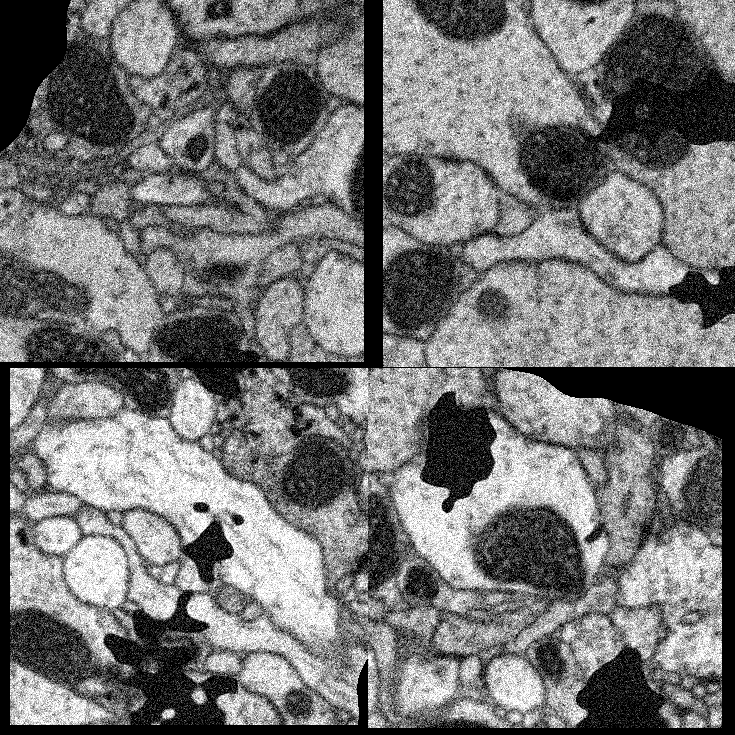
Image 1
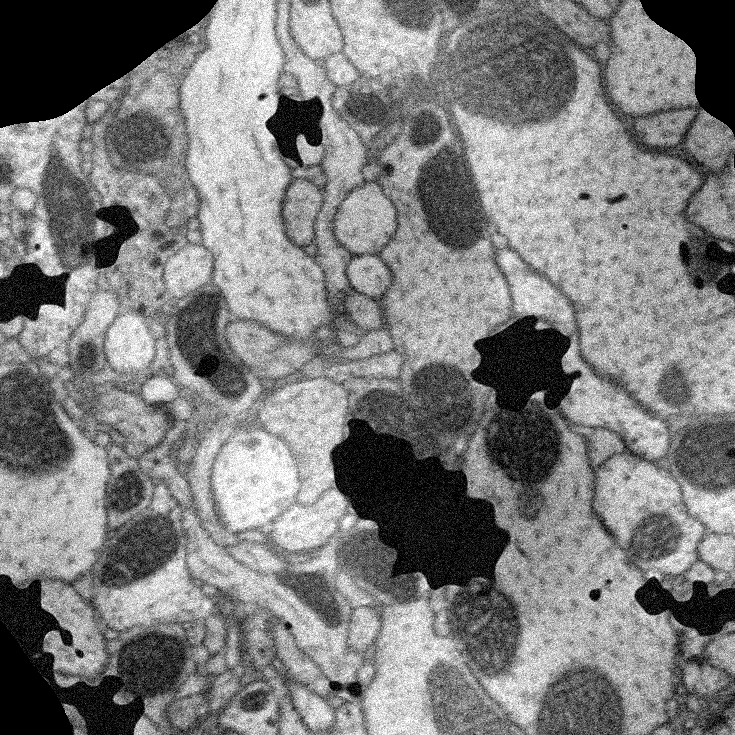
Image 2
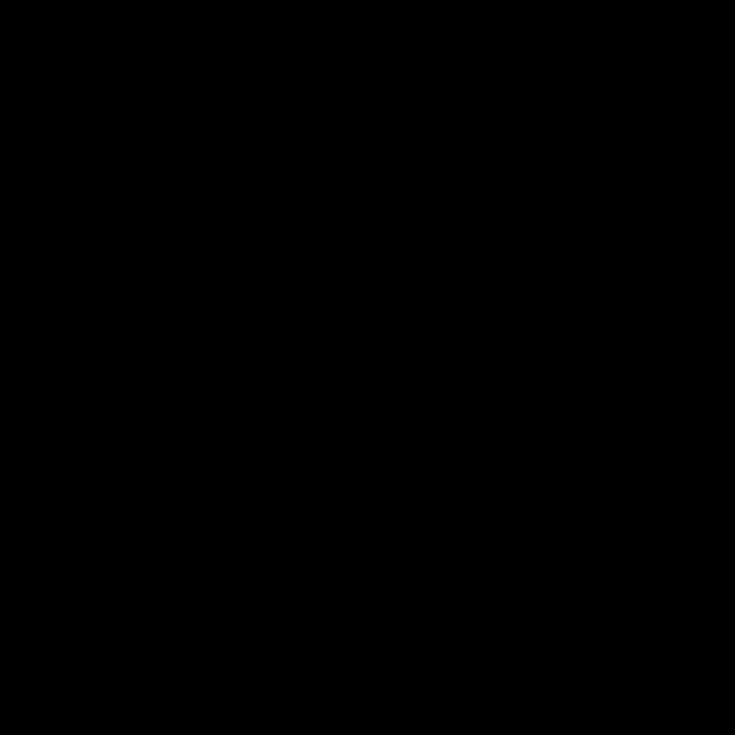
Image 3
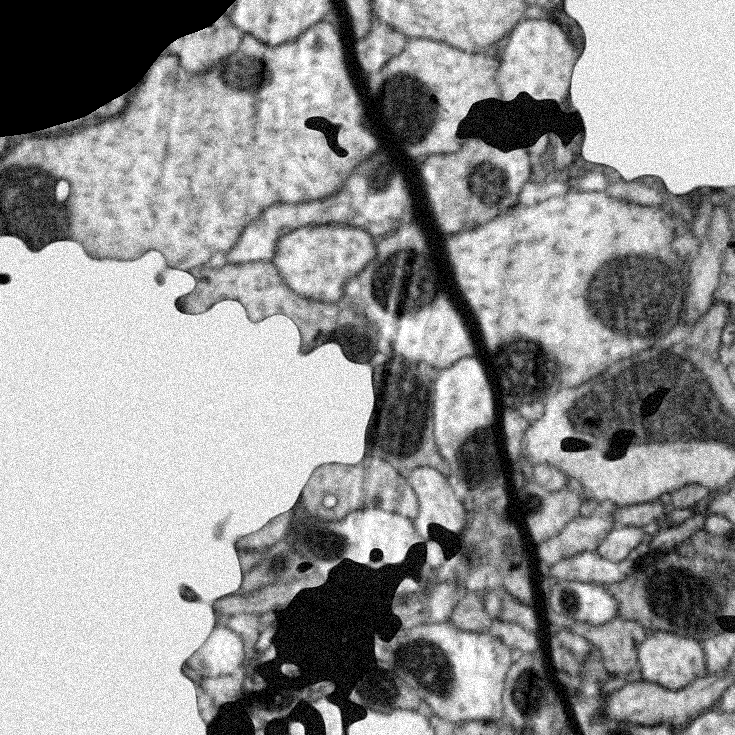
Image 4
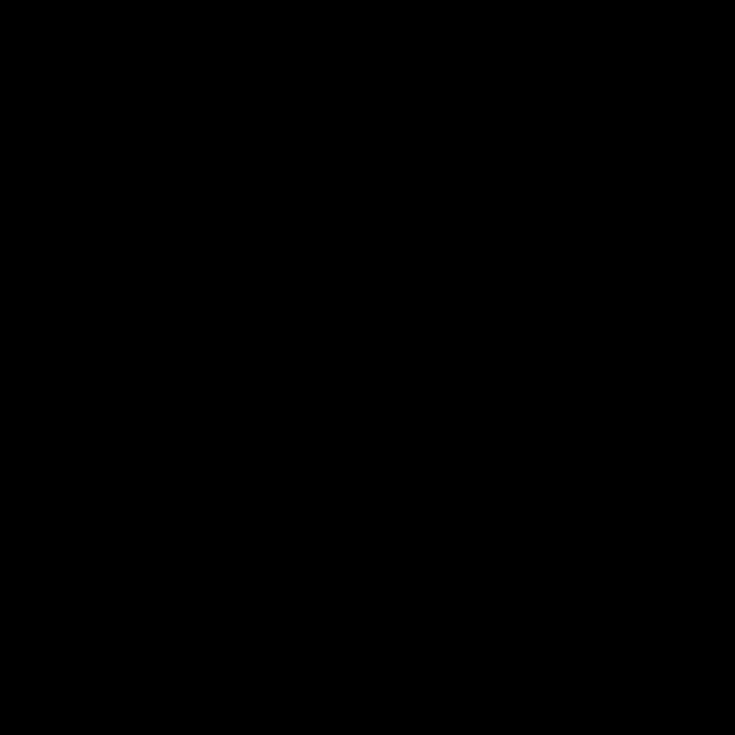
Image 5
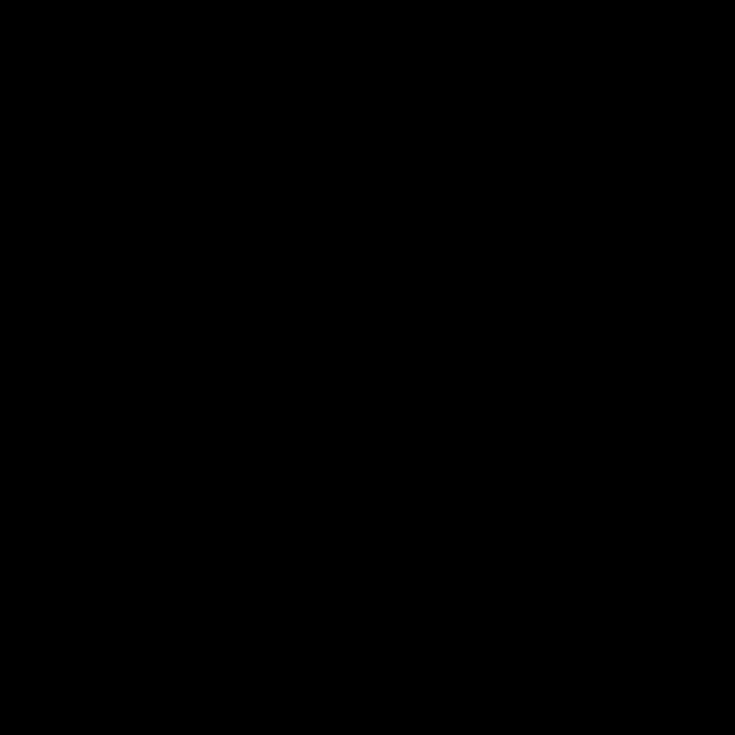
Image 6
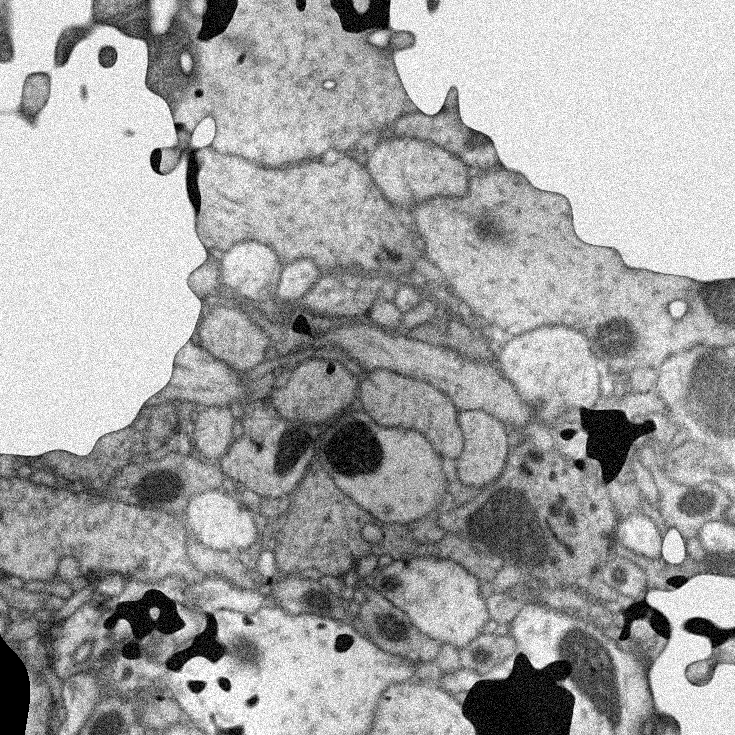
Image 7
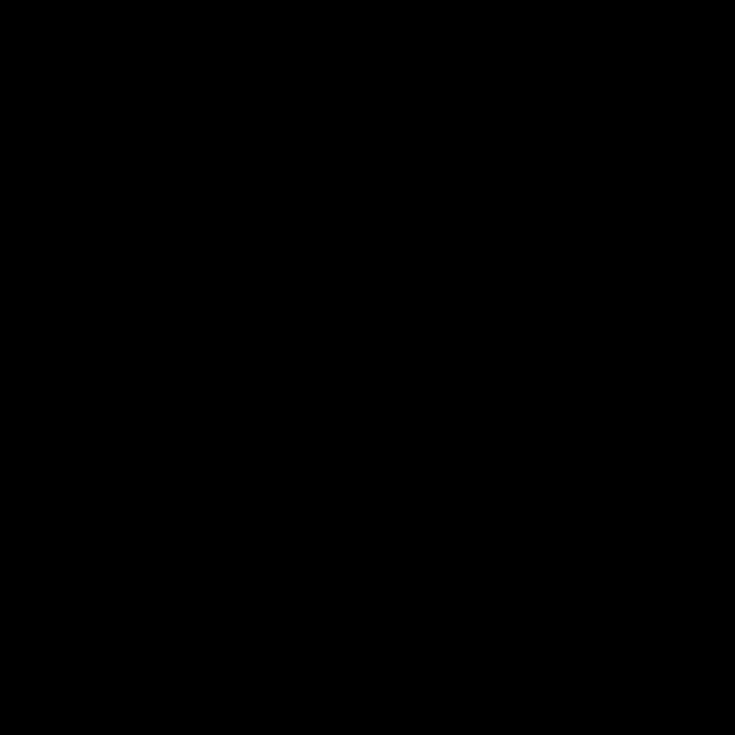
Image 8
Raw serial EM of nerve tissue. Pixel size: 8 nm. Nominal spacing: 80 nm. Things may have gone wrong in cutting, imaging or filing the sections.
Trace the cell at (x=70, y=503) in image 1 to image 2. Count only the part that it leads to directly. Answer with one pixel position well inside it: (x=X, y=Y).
(x=363, y=310)

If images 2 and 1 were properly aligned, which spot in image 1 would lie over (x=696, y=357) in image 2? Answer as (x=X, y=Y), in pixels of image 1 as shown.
(x=503, y=347)

